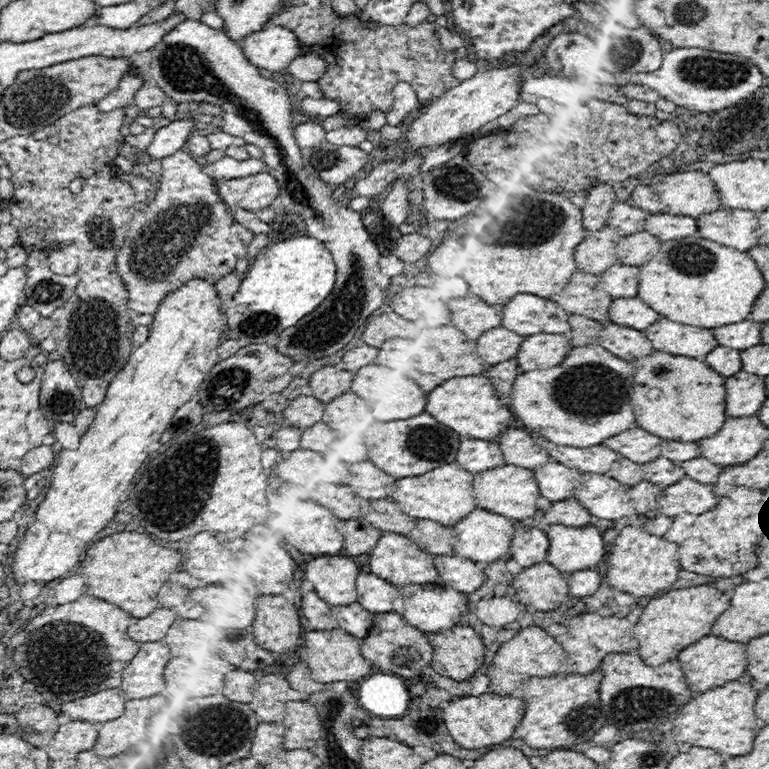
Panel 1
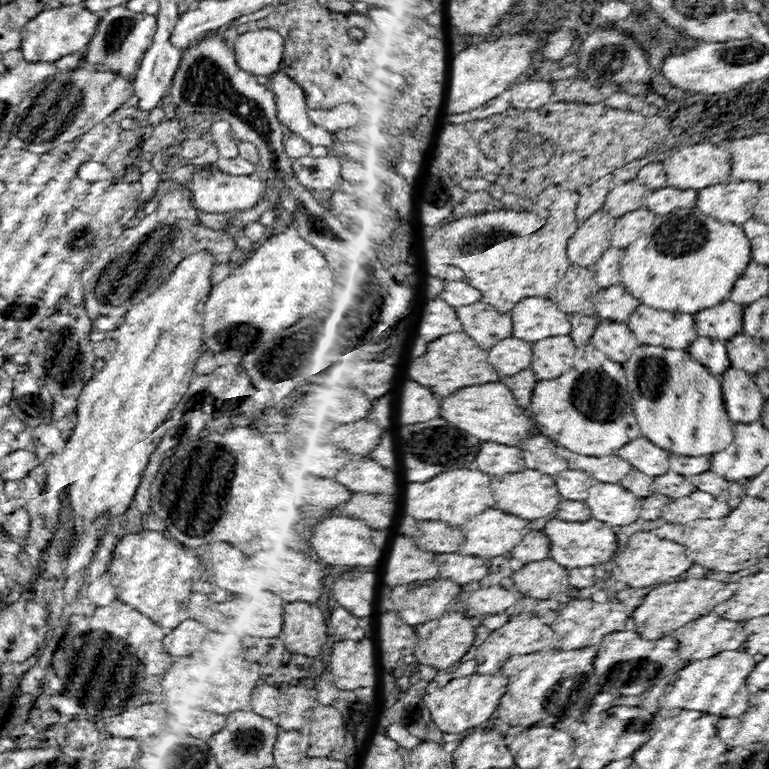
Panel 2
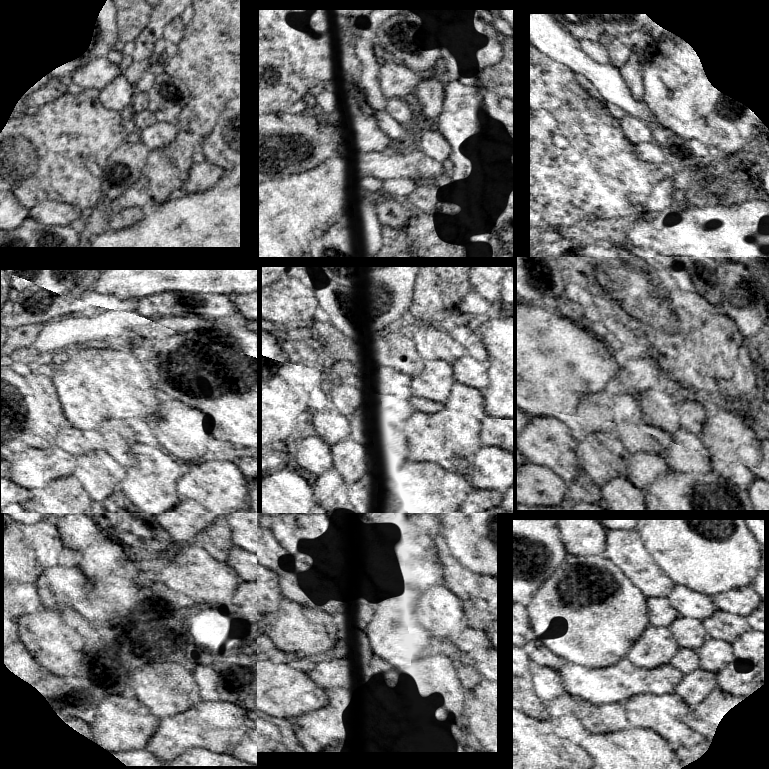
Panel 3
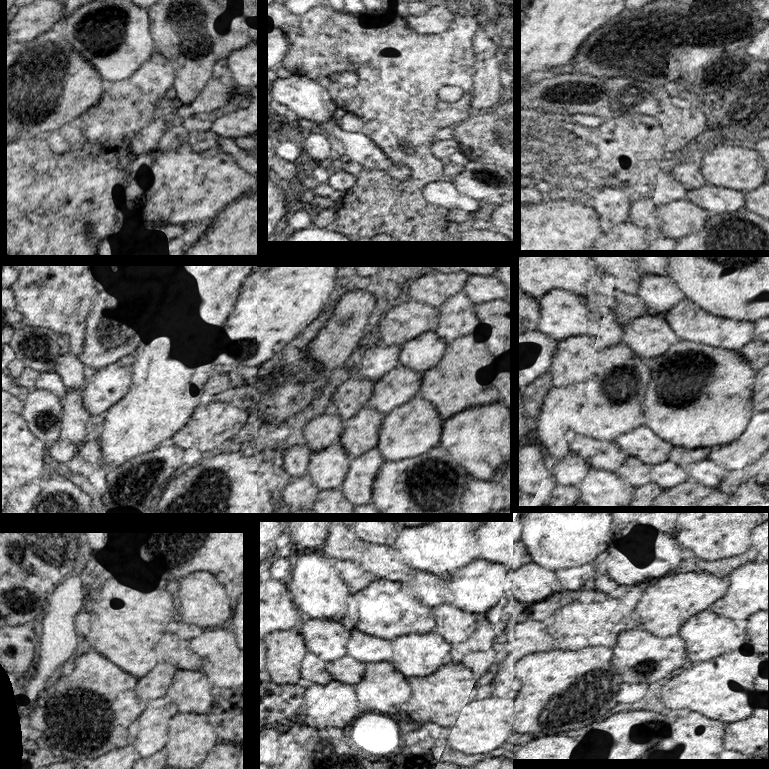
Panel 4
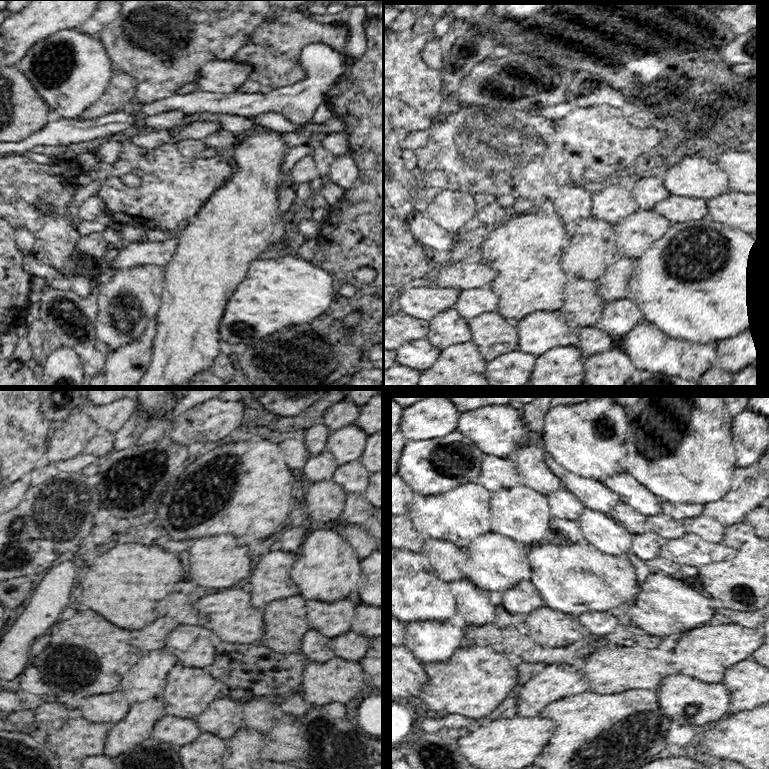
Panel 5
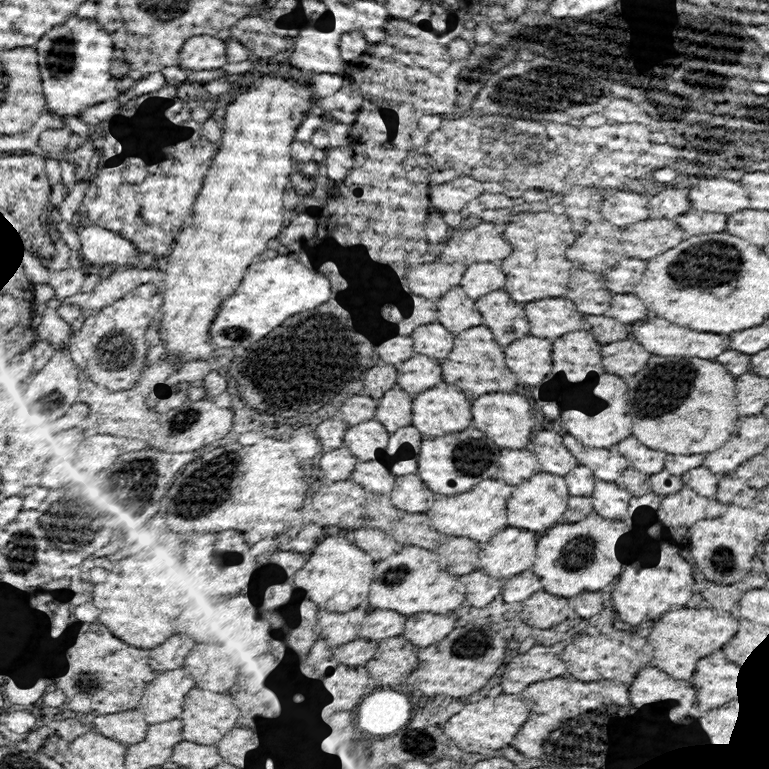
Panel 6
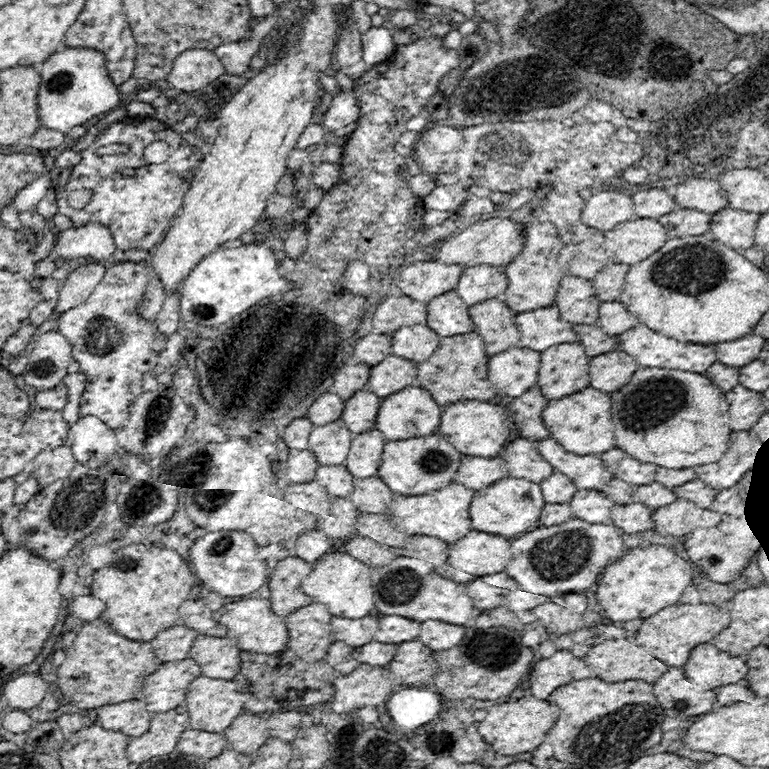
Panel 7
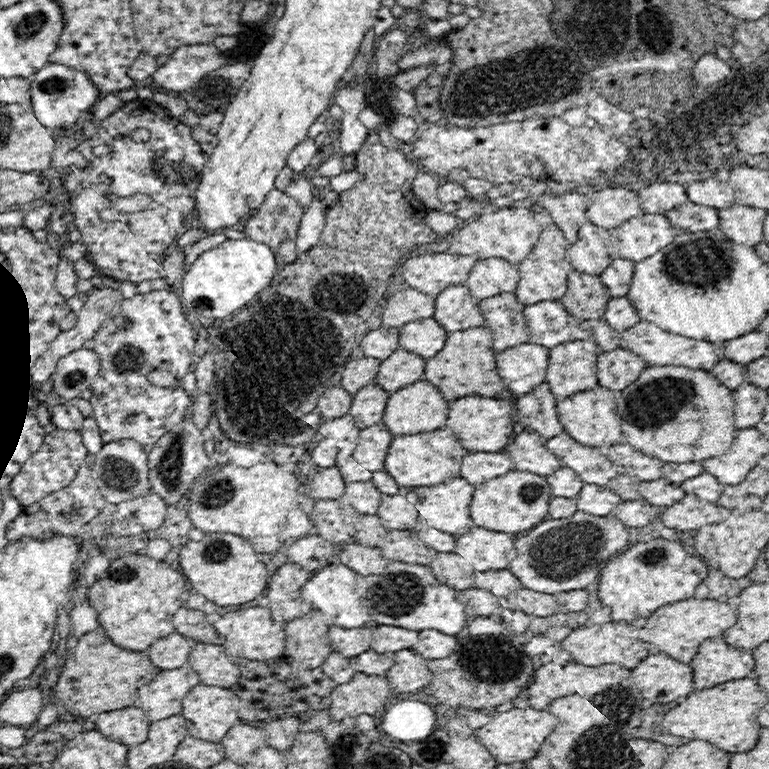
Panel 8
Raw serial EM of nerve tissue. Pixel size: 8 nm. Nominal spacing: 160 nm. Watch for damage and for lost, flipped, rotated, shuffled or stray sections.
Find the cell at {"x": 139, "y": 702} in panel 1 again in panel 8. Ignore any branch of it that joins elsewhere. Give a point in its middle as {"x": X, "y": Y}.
{"x": 164, "y": 737}

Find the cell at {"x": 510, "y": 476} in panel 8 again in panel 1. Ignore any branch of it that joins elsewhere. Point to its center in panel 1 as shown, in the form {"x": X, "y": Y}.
{"x": 512, "y": 492}

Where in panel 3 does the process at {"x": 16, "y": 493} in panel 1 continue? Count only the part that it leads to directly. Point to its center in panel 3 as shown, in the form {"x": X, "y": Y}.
{"x": 2, "y": 212}

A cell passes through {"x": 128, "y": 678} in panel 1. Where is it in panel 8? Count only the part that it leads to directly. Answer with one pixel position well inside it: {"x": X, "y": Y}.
{"x": 164, "y": 698}

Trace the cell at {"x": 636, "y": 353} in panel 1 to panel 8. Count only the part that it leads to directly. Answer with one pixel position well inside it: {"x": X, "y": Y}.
{"x": 617, "y": 369}

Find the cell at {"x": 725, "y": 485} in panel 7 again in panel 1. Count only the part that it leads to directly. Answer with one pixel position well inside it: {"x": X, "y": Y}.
{"x": 743, "y": 438}

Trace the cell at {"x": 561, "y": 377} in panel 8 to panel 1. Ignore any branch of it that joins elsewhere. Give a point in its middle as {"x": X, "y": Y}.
{"x": 541, "y": 351}

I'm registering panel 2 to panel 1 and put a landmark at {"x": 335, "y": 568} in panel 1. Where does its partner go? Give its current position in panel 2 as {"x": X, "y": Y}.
{"x": 365, "y": 577}

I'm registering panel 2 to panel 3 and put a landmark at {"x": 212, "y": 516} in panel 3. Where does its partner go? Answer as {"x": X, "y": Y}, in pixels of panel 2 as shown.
{"x": 325, "y": 614}

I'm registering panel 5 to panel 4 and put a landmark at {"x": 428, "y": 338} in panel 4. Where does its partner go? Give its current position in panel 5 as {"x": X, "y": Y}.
{"x": 420, "y": 345}

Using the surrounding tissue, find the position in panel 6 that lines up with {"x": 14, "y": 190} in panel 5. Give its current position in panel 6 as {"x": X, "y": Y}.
{"x": 15, "y": 191}

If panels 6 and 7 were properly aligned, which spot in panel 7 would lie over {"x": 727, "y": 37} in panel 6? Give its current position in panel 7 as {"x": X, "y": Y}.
{"x": 696, "y": 25}

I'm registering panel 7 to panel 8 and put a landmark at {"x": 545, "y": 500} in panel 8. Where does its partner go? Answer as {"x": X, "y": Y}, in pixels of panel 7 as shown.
{"x": 540, "y": 507}

